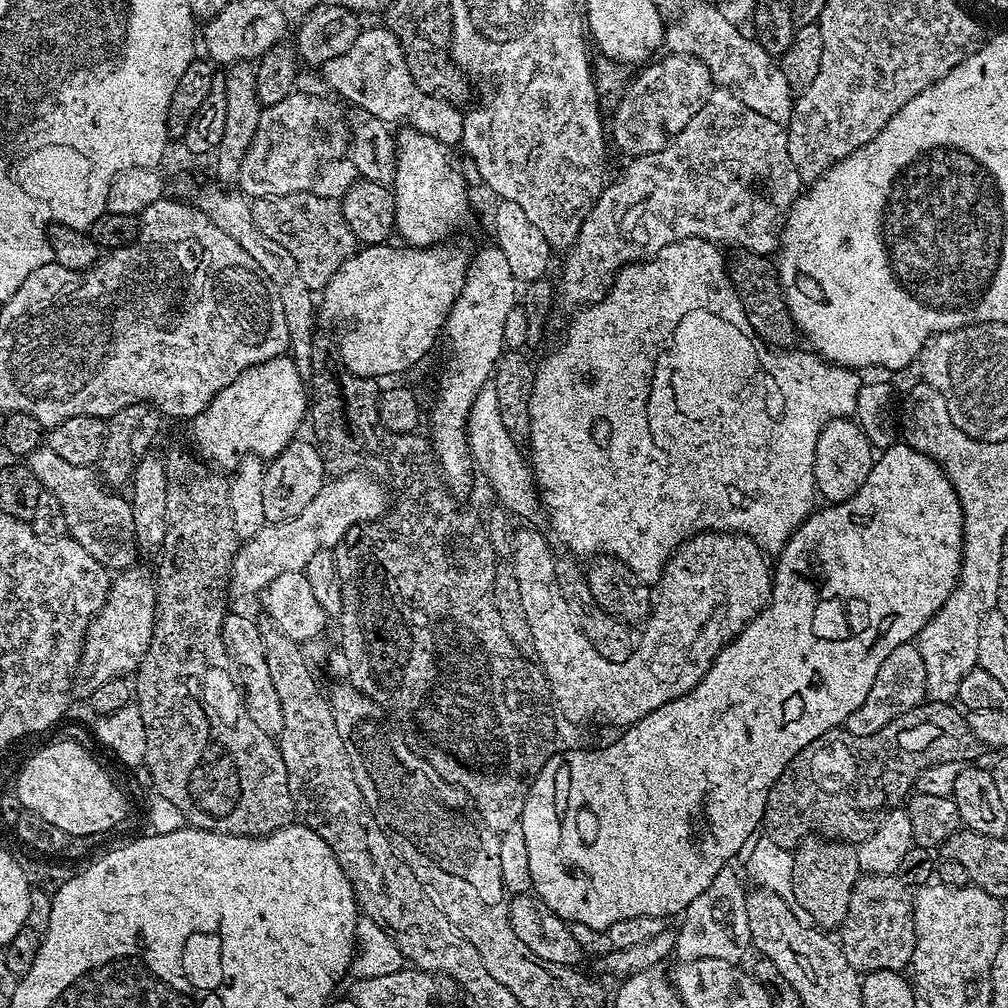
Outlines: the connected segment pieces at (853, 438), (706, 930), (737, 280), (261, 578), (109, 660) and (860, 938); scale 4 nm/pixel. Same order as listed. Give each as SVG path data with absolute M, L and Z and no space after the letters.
M847 417L832 419L818 434L818 446L814 450L814 482L819 499L841 504L854 498L862 490L862 482L866 482L875 461L873 446L859 424Z
M729 866L718 870L718 874L714 874L714 882L710 882L710 886L706 886L706 890L702 890L702 894L698 894L682 914L680 928L676 932L675 951L681 961L722 958L740 962L744 951L749 951L752 935L746 922L745 881L742 876L740 881L734 868Z
M737 251L727 265L728 277L746 310L750 326L754 326L756 336L762 338L769 348L792 350L797 347L798 329L790 310L784 301L784 291L780 277L776 274L776 265L769 257L759 256L753 252Z
M346 472L332 478L329 484L322 484L313 491L310 503L306 505L306 510L302 510L302 514L298 518L290 518L286 522L277 524L265 523L264 529L256 537L243 541L236 549L236 557L232 560L230 573L231 595L233 592L236 596L255 597L263 588L270 586L270 582L274 582L274 578L278 578L278 574L303 572L306 562L310 562L310 558L314 558L314 554L335 549L341 538L355 524L366 524L381 519L389 511L390 500L388 504L387 496L389 493L386 491L385 485L381 484L375 476L369 476L366 472Z
M140 566L125 568L115 573L108 586L108 601L102 606L100 615L88 625L84 647L80 650L80 667L76 669L74 688L77 693L81 692L81 697L86 698L106 682L127 677L140 667L156 625L156 586L157 581L153 577L151 580Z
M859 875L846 918L840 927L840 945L846 960L856 972L907 969L912 962L916 927L912 918L911 889L894 875Z

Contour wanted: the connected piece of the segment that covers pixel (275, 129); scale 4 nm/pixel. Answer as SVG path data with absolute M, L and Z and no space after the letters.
M292 91L286 98L282 98L282 102L274 102L261 107L258 130L254 130L250 150L246 150L246 158L242 158L238 188L243 195L249 198L259 198L309 191L325 161L343 157L347 153L350 129L345 117L343 115L340 117L339 106L323 100L320 96L311 96L308 92L300 91Z

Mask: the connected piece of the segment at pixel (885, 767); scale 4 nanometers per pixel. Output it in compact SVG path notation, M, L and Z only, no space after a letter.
M929 699L914 710L894 718L894 722L882 726L882 730L865 736L850 734L843 727L838 727L810 742L810 746L803 748L788 763L786 770L782 770L778 782L774 782L766 798L763 835L768 836L770 842L778 842L778 846L793 850L807 836L842 840L858 846L872 832L877 817L893 808L901 807L907 801L922 770L938 766L942 762L964 766L969 762L979 761L976 759L985 755L985 752L984 745L978 738L974 738L974 730L970 730L967 715L955 703L943 700Z

